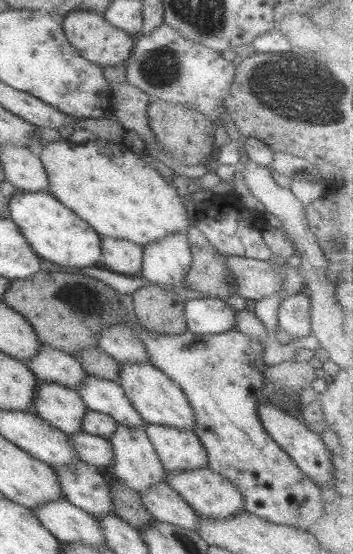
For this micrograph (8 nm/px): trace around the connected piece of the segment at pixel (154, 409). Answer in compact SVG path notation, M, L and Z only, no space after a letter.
M121 362L119 363L119 385L123 388L125 397L129 399L133 409L139 413L144 424L157 424L185 428L193 431L193 411L189 401L185 399L179 385L175 384L165 373L155 368L149 362Z

